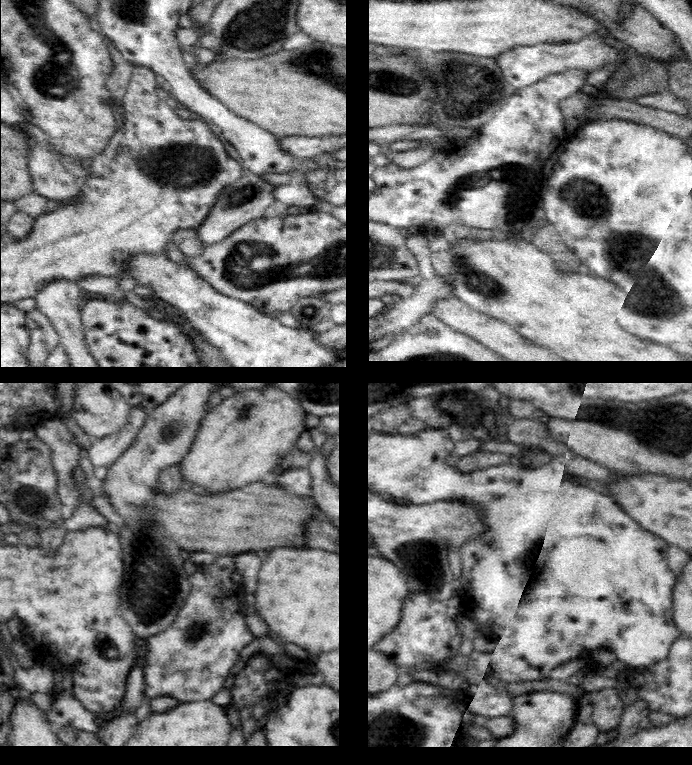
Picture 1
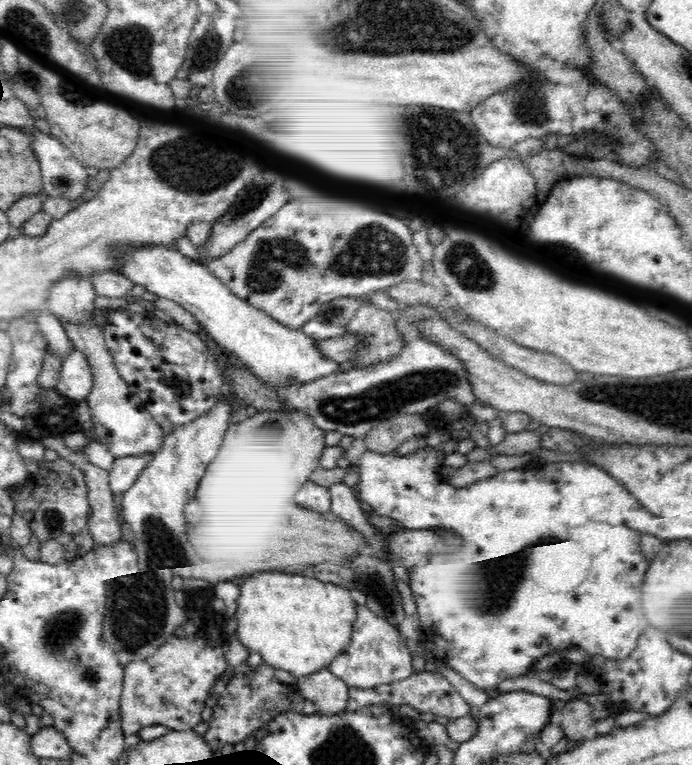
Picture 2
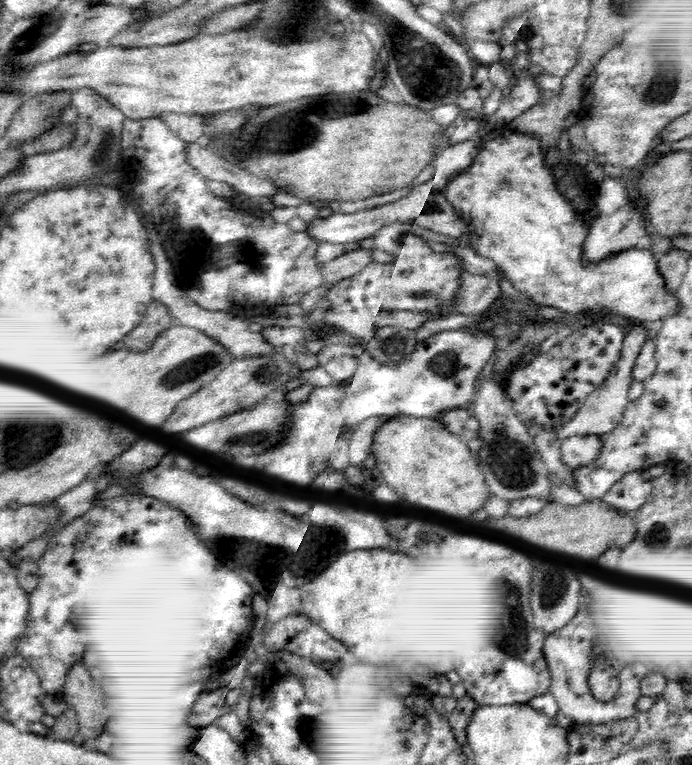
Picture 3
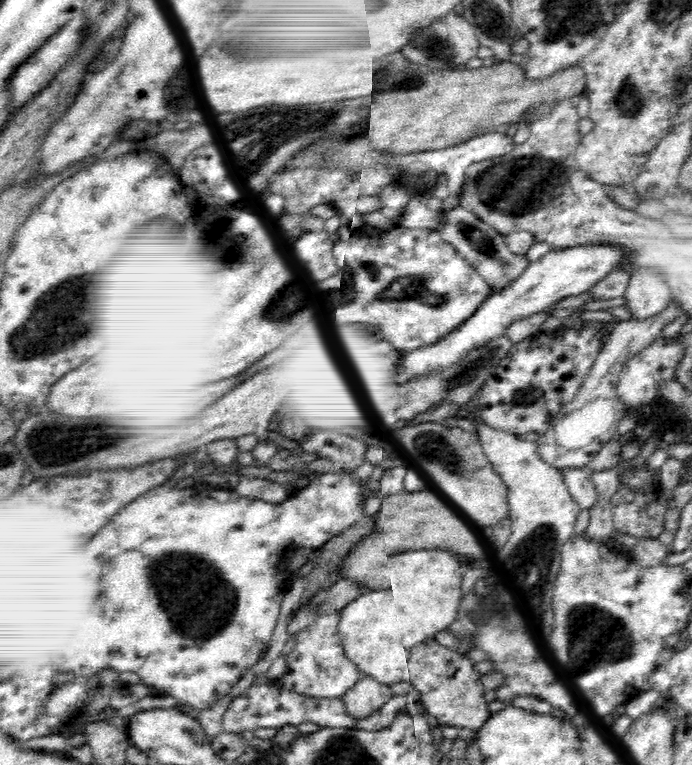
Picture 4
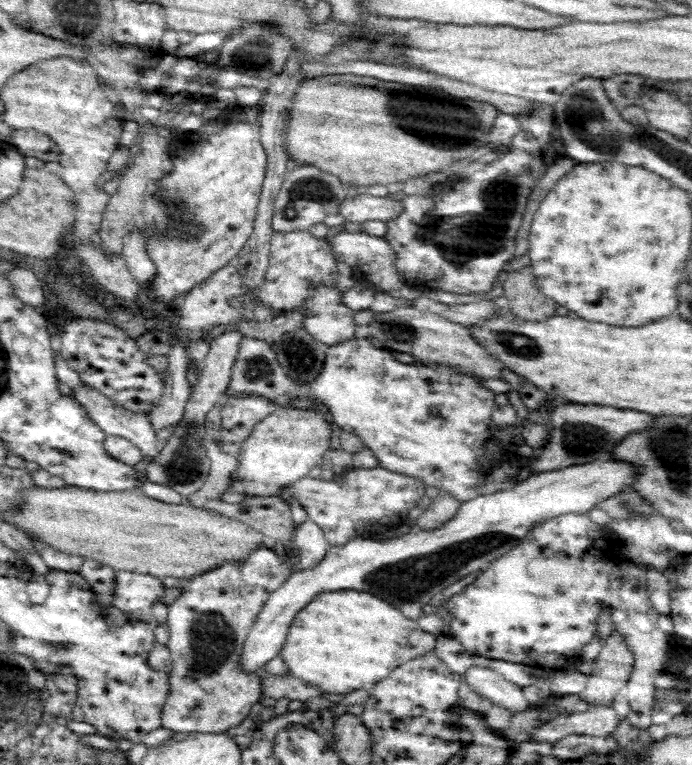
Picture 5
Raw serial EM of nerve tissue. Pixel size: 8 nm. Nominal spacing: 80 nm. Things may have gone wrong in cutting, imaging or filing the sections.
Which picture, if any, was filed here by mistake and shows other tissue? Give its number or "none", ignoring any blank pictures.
none

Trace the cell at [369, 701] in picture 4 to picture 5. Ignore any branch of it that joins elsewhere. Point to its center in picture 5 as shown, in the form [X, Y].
[352, 744]

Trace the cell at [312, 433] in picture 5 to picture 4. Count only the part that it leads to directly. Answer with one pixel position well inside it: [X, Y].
[442, 471]

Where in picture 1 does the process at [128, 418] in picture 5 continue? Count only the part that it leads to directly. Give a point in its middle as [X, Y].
[60, 301]

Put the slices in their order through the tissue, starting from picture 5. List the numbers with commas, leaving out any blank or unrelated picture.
5, 3, 1, 2, 4

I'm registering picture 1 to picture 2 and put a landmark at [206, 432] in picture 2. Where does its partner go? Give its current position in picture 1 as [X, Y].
[181, 415]

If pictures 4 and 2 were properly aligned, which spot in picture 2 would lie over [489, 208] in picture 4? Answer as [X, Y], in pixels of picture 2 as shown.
[223, 186]

